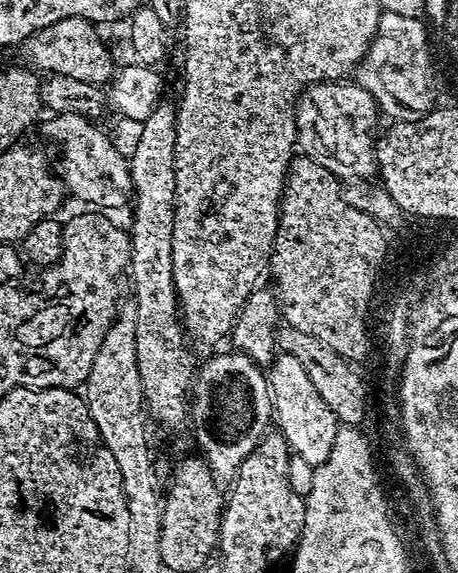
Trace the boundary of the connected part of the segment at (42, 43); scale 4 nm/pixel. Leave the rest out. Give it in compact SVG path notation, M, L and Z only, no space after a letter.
M79 16L60 18L60 22L52 22L52 26L44 26L44 30L36 30L36 34L22 39L22 43L17 45L16 52L27 60L23 61L31 69L39 73L76 78L76 82L106 86L114 80L116 66L114 70L114 60L97 31L101 32L93 20L85 20Z

